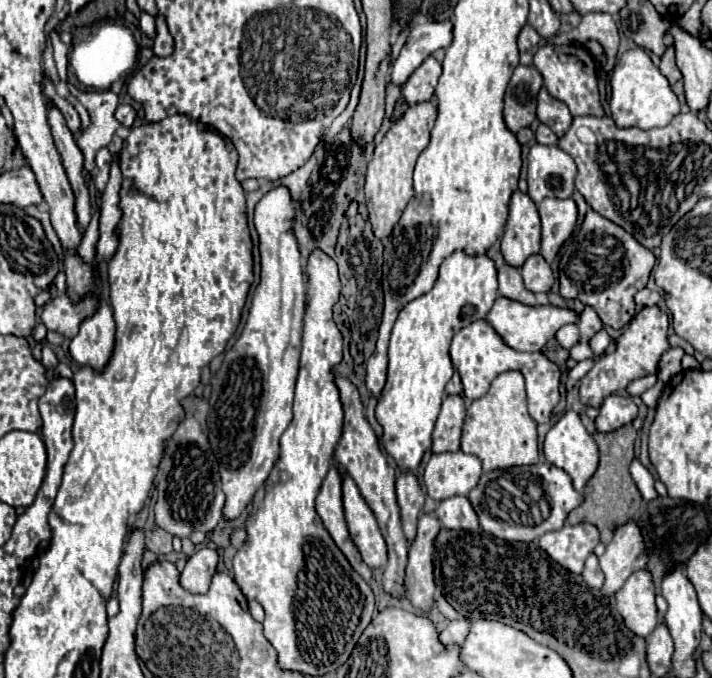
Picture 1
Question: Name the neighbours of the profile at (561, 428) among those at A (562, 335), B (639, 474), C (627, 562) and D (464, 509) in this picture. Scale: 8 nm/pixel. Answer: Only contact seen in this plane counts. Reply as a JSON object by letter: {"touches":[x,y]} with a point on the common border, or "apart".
{"A":"apart","B":"apart","C":"apart","D":"apart"}

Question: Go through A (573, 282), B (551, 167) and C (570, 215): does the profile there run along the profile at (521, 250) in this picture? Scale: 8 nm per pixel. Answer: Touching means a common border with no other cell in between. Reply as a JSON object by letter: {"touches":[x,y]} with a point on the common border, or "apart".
{"A":"apart","B":{"touches":[531,198]},"C":{"touches":[540,227]}}

